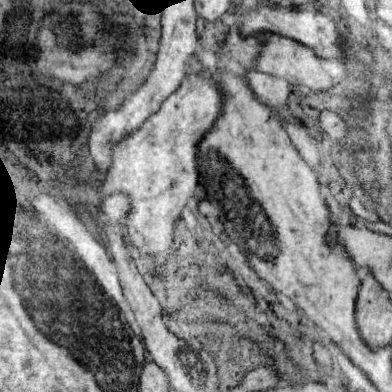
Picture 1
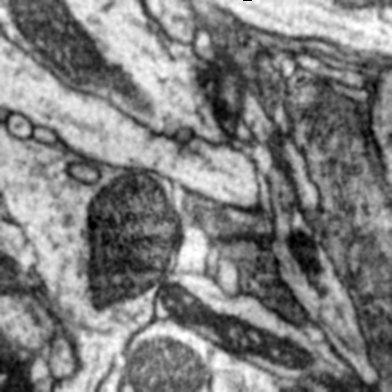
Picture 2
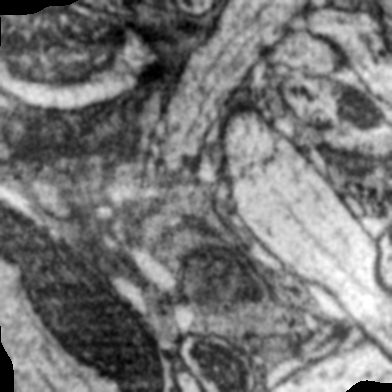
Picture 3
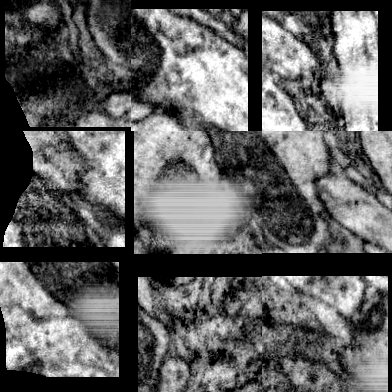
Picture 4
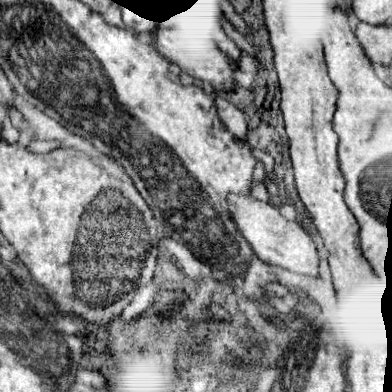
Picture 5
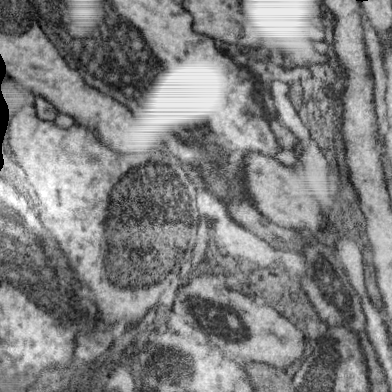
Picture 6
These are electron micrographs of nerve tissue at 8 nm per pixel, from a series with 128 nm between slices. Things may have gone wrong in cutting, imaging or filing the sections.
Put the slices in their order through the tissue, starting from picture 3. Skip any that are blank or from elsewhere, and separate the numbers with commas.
3, 1, 4, 5, 6, 2

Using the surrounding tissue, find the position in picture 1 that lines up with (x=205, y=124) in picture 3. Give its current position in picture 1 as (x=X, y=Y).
(x=211, y=128)

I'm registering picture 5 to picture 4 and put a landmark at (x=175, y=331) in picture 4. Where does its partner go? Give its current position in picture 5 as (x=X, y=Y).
(x=108, y=349)

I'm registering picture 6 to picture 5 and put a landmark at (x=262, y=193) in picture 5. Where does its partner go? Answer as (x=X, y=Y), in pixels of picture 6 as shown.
(x=304, y=169)

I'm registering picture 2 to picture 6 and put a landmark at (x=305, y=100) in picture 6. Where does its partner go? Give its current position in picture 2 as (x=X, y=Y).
(x=284, y=98)

